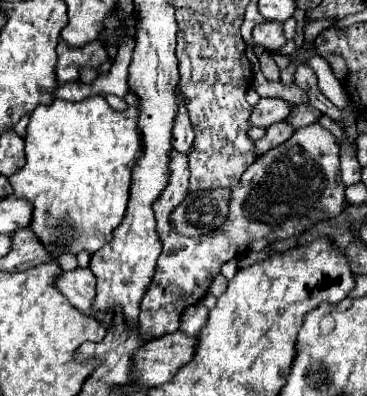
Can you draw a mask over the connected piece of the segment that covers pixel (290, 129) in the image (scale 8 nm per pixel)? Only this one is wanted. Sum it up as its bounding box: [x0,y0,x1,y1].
[256,120,294,156]

